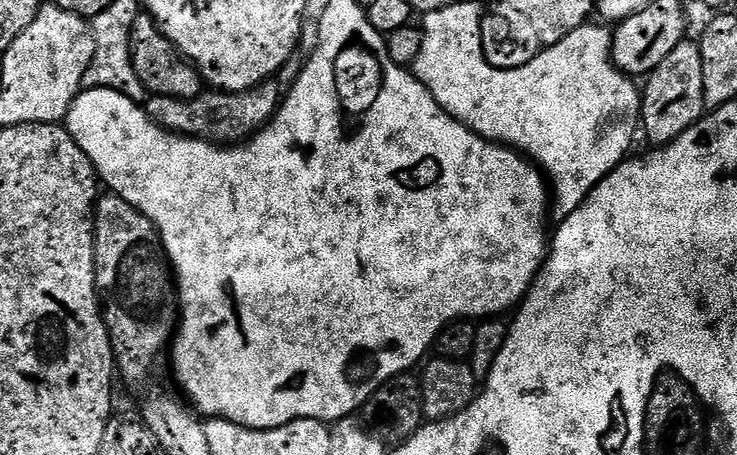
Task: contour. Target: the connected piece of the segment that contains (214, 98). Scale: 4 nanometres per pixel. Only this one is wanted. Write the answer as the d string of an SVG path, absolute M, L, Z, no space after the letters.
M275 79L266 80L245 92L204 90L192 100L149 95L146 111L150 119L167 132L179 132L182 136L195 136L221 146L231 146L255 136L276 115L282 99L282 88L280 92L276 83Z

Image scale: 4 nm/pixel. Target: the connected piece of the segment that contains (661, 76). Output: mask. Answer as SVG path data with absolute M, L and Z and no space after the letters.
M685 38L681 44L674 46L666 58L653 72L649 72L646 77L646 83L642 88L642 99L640 102L640 119L642 132L648 135L649 145L659 146L669 144L674 138L686 134L690 126L694 126L700 119L705 116L704 107L704 87L702 86L702 50L695 39Z

